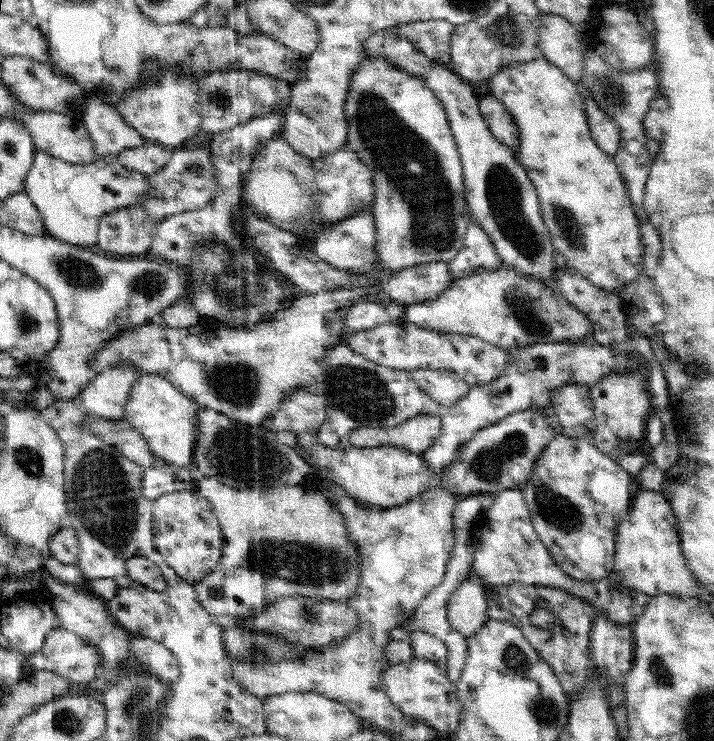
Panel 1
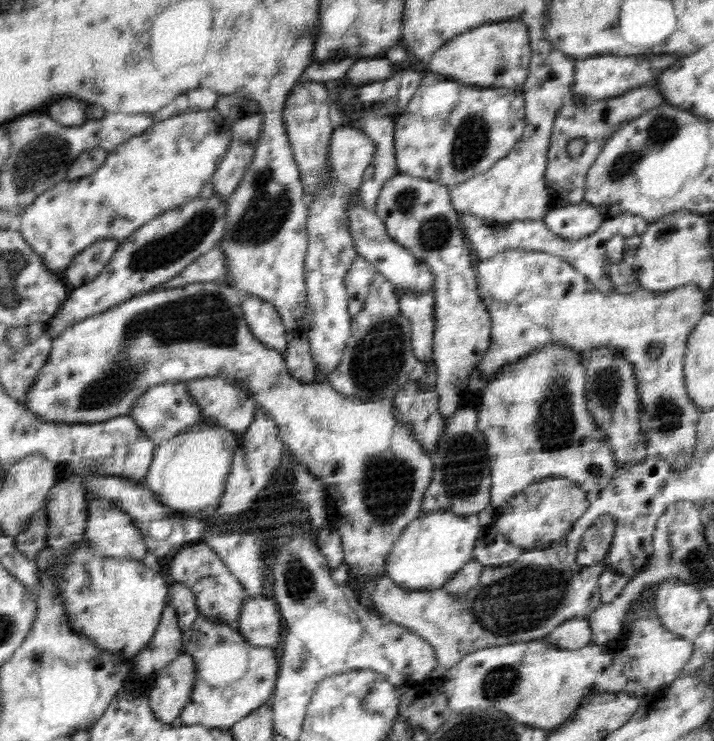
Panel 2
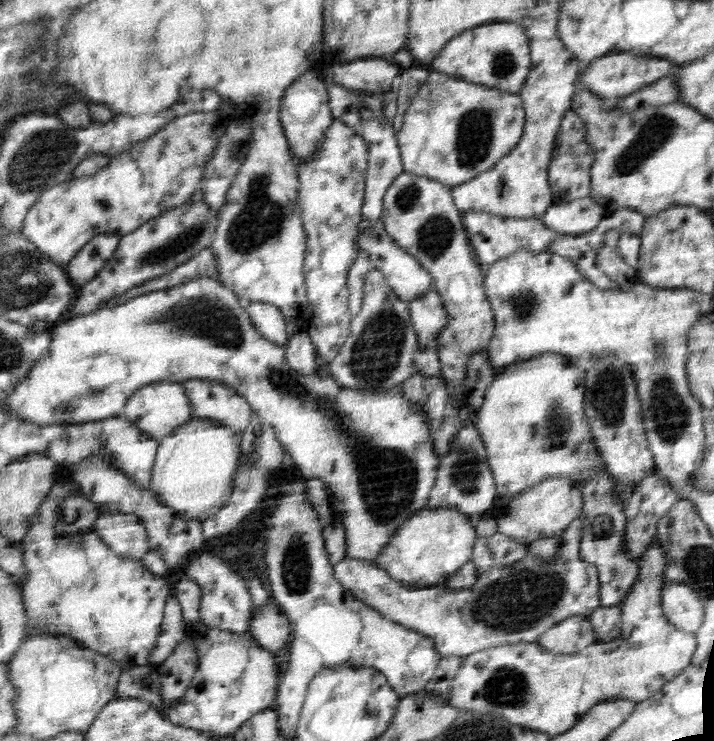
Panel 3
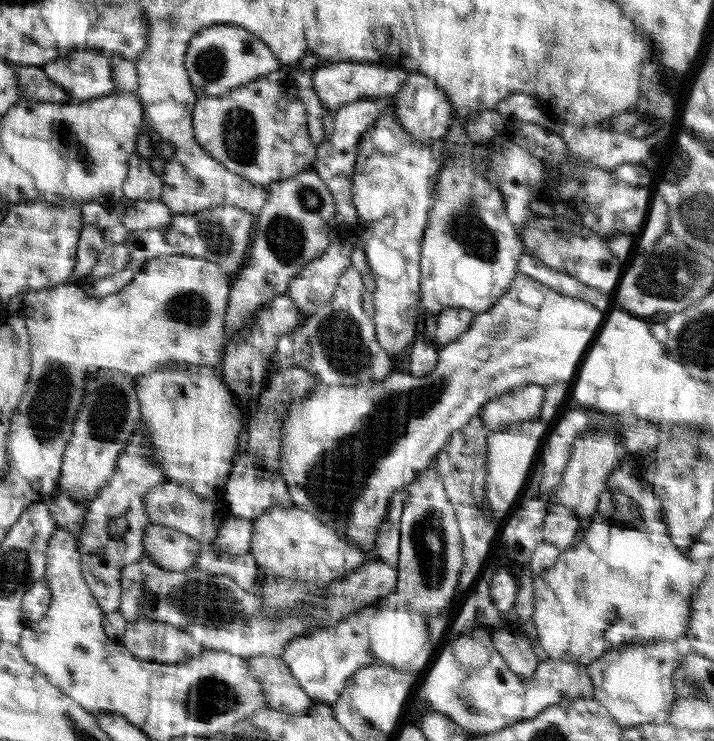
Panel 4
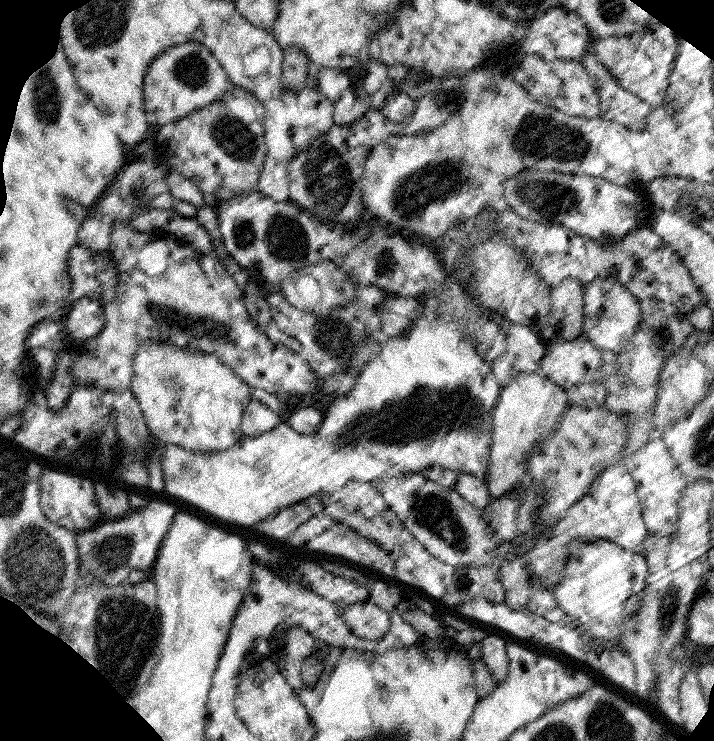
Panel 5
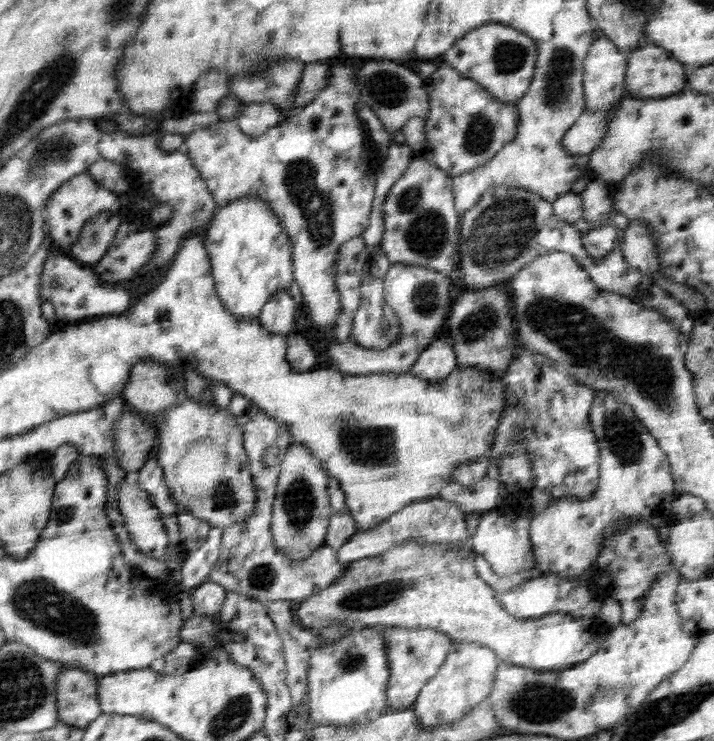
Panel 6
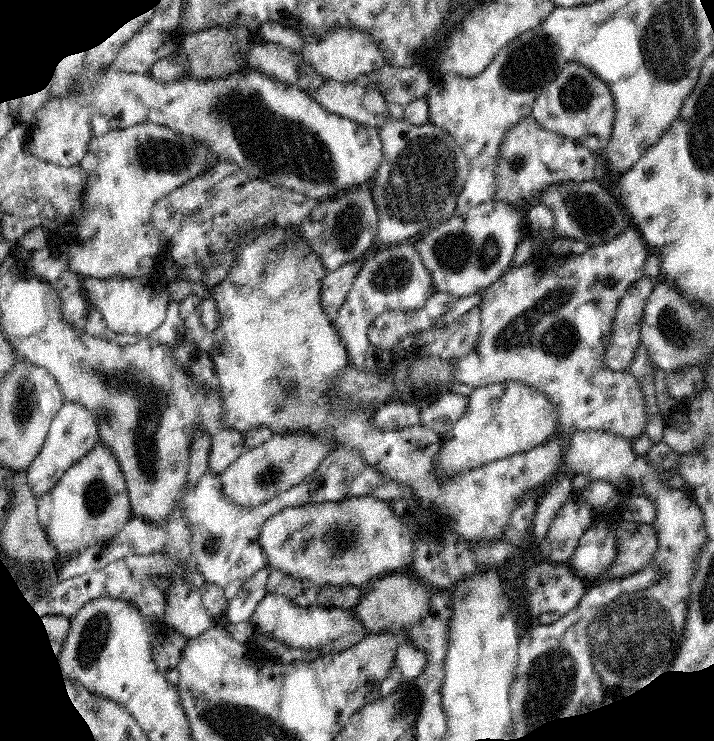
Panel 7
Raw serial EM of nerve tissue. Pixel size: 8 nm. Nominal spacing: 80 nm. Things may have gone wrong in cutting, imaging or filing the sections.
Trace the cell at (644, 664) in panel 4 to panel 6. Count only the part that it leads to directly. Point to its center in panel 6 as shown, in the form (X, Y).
(76, 690)

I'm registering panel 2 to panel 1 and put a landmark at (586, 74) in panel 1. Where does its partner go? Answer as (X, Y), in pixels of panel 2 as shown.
(28, 188)

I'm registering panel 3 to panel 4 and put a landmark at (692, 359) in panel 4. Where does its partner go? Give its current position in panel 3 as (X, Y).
(9, 364)

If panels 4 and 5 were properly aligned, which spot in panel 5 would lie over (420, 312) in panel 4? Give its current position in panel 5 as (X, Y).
(268, 390)

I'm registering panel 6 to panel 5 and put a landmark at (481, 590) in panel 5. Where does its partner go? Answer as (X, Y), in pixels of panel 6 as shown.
(267, 598)

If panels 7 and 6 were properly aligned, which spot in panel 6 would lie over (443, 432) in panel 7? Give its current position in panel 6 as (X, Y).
(264, 319)

